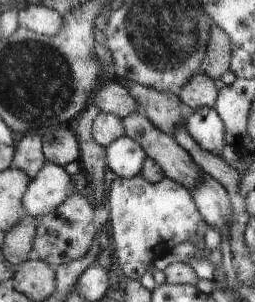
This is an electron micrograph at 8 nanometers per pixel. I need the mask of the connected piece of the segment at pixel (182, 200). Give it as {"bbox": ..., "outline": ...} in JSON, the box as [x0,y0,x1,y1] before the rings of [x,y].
{"bbox":[108,174,210,280],"outline":[[[141,174],[129,179],[118,177],[112,183],[108,205],[111,217],[108,227],[113,231],[116,243],[115,257],[127,279],[140,280],[150,263],[164,257],[176,245],[192,243],[198,249],[205,249],[204,235],[210,227],[187,189],[170,178],[153,184]]]}

